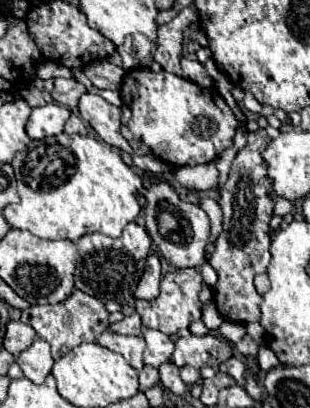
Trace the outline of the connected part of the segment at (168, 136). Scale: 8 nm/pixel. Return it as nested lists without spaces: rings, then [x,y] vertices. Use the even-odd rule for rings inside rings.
[[[133,69],[123,79],[121,97],[133,111],[129,121],[133,137],[143,141],[163,163],[173,167],[209,163],[233,145],[239,121],[215,89],[203,89],[197,83],[167,71],[155,73],[151,69]]]

